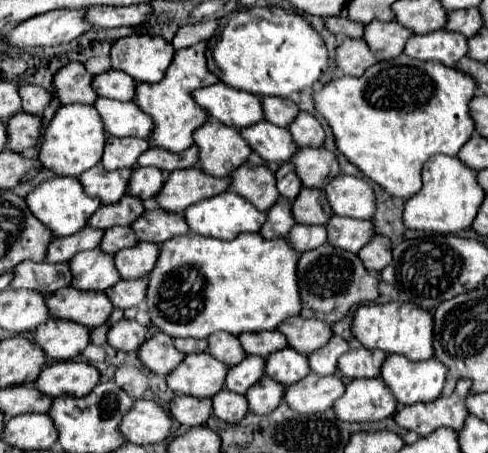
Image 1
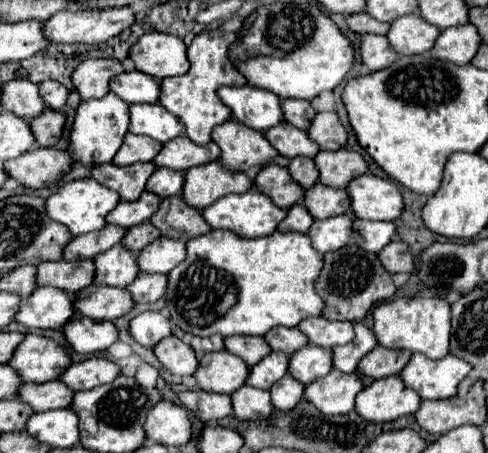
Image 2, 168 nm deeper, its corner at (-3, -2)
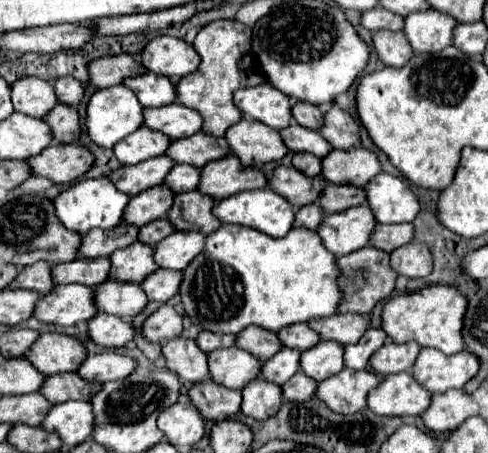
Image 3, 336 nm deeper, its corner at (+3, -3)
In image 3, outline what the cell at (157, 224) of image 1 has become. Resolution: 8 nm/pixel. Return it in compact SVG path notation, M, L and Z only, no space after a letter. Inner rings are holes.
M188 191L178 193L174 197L174 207L168 213L170 223L174 223L176 229L184 231L202 231L204 235L210 235L216 231L222 223L212 213L214 199L200 193L200 191Z

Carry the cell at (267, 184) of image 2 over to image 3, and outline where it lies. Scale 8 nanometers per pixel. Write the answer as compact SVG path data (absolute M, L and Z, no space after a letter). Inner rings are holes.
M276 167L268 183L286 201L294 203L296 207L304 207L322 195L326 179L322 175L308 177L294 167Z

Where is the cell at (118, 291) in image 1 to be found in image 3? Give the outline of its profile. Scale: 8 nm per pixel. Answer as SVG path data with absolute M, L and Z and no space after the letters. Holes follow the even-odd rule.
M158 269L154 275L146 277L142 281L142 289L146 291L150 301L160 301L166 303L172 299L182 283L182 271L172 271L172 269Z

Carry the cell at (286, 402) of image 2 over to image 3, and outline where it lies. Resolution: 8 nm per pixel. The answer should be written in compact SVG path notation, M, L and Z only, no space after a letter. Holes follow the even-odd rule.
M298 371L290 381L286 381L286 385L282 385L282 391L288 401L306 401L316 395L316 381Z

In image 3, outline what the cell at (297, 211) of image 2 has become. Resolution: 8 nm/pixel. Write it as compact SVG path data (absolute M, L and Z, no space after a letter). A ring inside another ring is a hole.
M312 203L312 205L306 205L302 209L298 209L298 215L296 215L296 221L294 221L294 227L306 227L306 229L318 229L320 223L322 223L322 217L324 217L324 211L318 203Z

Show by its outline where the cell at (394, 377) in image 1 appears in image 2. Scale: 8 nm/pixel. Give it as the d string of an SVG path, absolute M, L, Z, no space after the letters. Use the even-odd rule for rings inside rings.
M412 354L410 362L398 374L408 388L418 392L422 400L442 400L456 396L458 382L470 372L468 364L450 354L442 360L428 360Z

